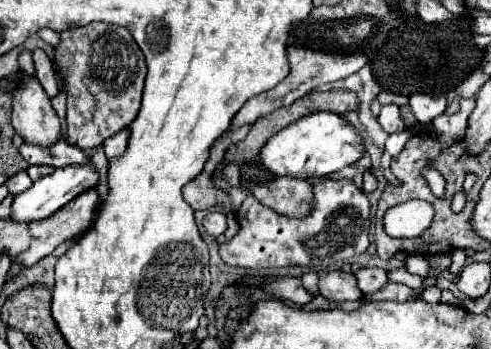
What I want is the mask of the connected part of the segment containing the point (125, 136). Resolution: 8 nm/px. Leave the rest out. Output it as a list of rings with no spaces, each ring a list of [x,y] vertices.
[[[123,128],[119,134],[113,134],[111,138],[107,138],[103,142],[103,150],[105,150],[105,156],[107,160],[113,160],[117,156],[123,156],[123,152],[127,150],[127,142],[129,142],[129,134],[131,130],[129,128]]]

